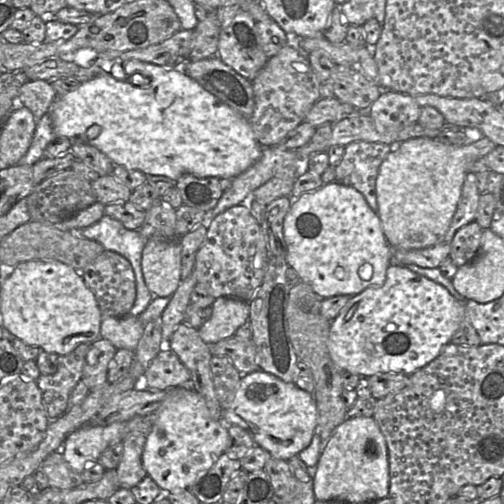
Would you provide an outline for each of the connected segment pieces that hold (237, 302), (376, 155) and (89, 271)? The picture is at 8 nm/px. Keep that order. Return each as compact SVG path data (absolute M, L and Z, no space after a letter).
M218 297L212 308L211 317L198 328L200 337L206 343L234 336L237 329L249 319L249 304L241 299Z
M356 141L345 146L342 160L335 167L335 182L353 187L378 214L376 180L382 162L392 146L384 143Z
M104 250L80 274L94 295L103 318L129 315L136 298L136 283L133 268L126 258L116 252Z

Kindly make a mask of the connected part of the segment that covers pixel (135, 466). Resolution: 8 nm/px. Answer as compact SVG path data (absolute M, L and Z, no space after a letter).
M146 434L128 435L122 443L123 456L116 472L121 488L131 489L147 476L142 463Z

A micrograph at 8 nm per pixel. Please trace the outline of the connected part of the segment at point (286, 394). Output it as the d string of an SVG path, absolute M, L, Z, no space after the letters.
M258 369L242 375L231 405L223 409L223 417L247 429L256 445L265 448L272 456L289 460L311 443L318 422L318 411L312 393L299 388L296 383L285 382Z

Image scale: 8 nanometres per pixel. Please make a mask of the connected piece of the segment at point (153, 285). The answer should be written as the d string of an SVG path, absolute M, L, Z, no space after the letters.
M151 237L141 259L145 283L154 297L170 298L181 281L181 247L176 239Z

